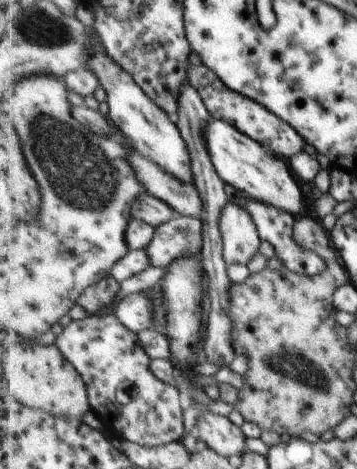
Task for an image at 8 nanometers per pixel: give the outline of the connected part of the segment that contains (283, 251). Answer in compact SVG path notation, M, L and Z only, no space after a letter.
M255 200L247 202L245 209L253 217L262 240L266 240L272 245L275 250L275 256L282 261L285 268L309 276L318 275L326 271L327 265L324 258L319 256L314 250L309 250L297 242L297 235L294 235L295 216L276 206Z

